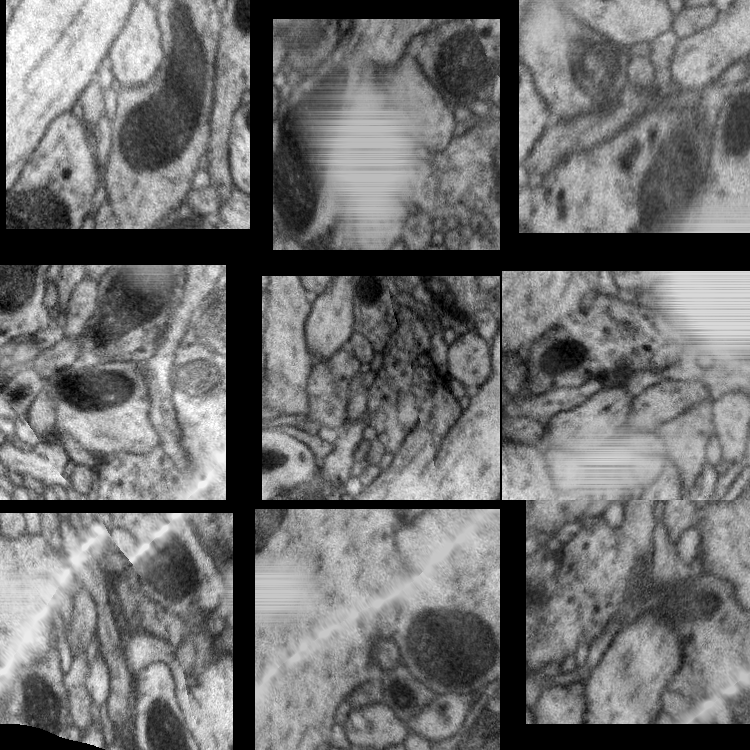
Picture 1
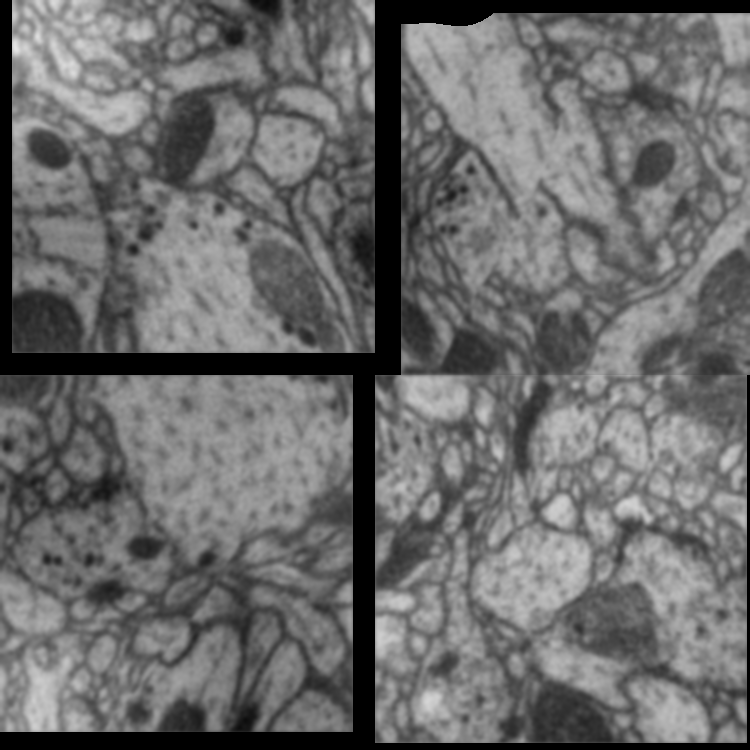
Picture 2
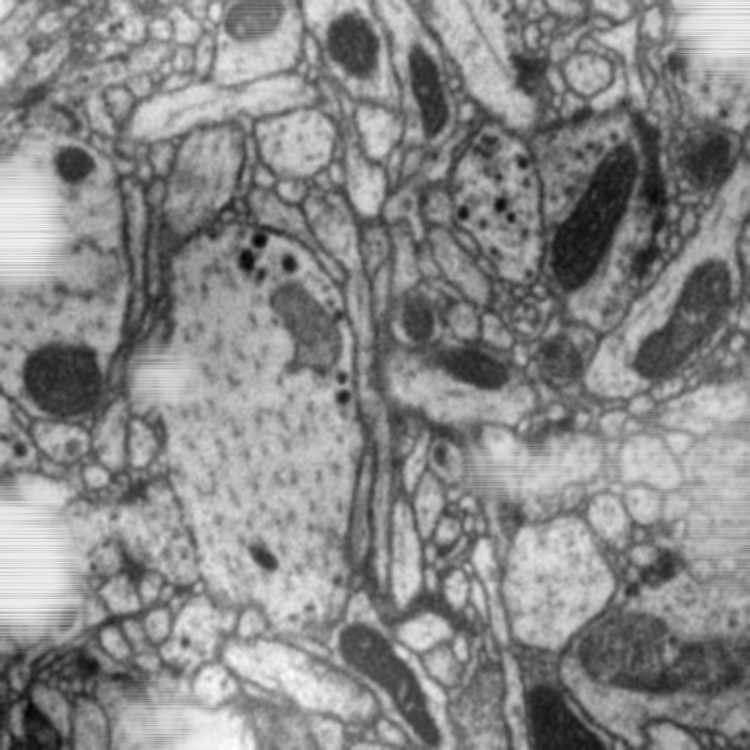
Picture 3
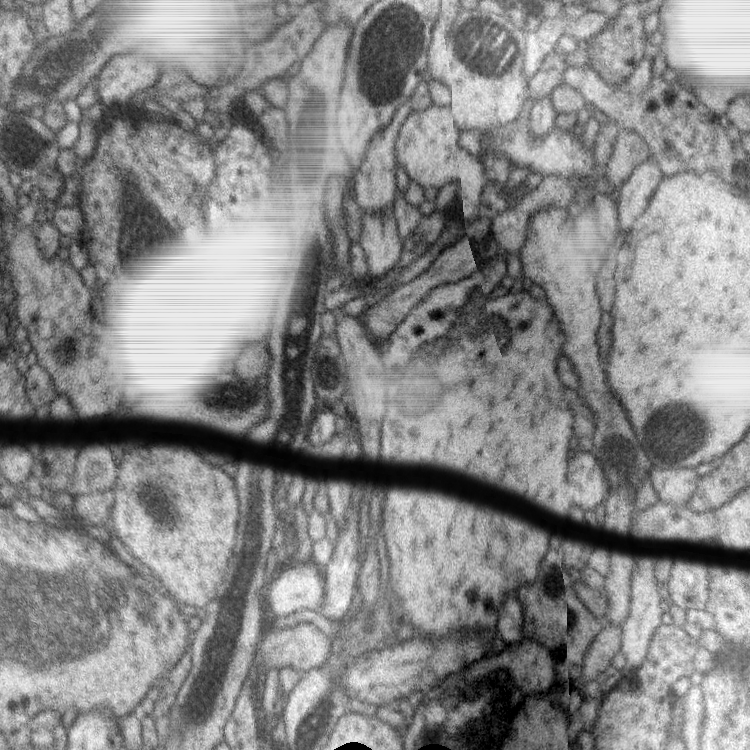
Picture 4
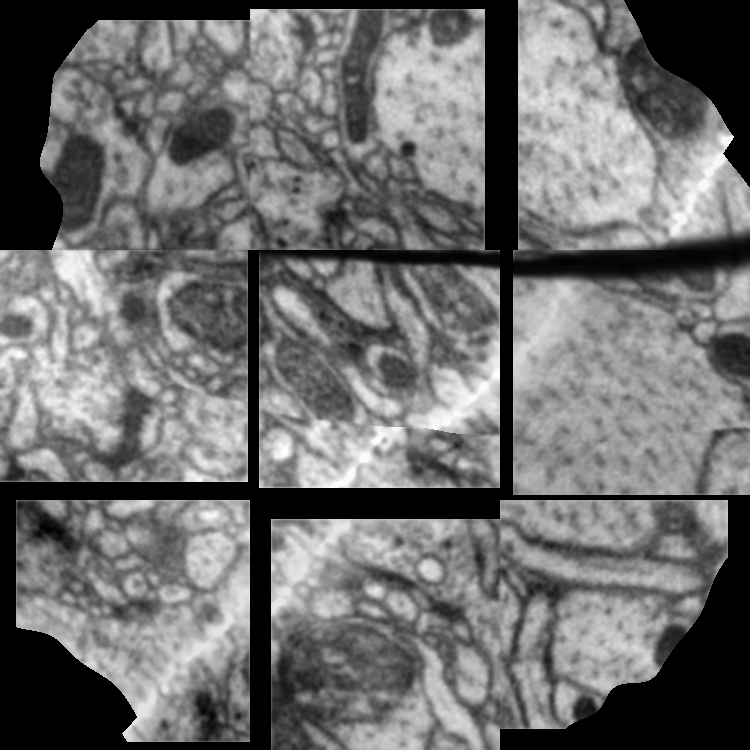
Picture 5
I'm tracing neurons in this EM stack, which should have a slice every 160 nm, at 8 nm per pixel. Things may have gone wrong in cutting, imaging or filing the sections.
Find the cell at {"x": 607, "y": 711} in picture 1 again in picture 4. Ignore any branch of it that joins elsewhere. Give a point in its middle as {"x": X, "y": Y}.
{"x": 95, "y": 740}

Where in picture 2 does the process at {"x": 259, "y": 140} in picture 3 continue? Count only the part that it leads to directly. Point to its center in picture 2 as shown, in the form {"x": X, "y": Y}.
{"x": 291, "y": 151}

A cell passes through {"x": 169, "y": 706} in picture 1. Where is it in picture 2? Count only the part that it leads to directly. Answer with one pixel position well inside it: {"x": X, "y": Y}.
{"x": 281, "y": 680}

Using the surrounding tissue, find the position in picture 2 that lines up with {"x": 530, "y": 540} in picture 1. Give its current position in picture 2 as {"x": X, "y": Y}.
{"x": 725, "y": 550}

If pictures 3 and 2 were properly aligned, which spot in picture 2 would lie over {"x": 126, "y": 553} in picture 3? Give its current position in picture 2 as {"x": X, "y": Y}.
{"x": 88, "y": 566}

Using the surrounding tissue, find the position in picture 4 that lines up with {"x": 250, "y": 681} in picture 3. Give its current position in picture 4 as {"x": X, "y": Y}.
{"x": 503, "y": 653}

